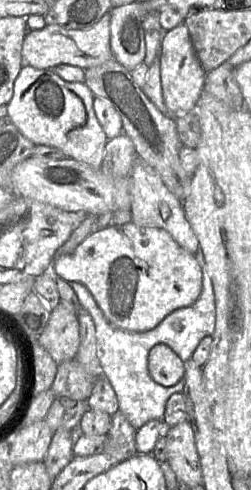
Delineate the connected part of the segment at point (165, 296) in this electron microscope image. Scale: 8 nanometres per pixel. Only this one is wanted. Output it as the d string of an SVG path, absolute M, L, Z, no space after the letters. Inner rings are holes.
M129 222L122 225L111 225L94 230L72 253L55 258L51 266L51 273L56 278L61 278L67 282L79 282L84 285L91 293L109 323L116 328L131 332L144 332L152 330L174 310L193 305L199 298L202 291L202 272L194 255L179 246L171 235L165 230L160 228L139 226L134 222Z

